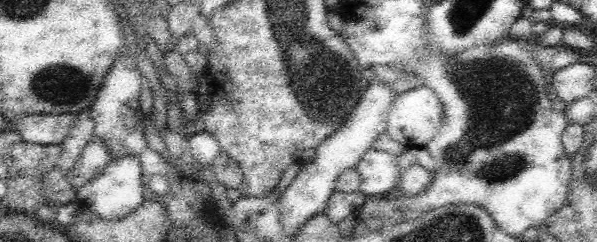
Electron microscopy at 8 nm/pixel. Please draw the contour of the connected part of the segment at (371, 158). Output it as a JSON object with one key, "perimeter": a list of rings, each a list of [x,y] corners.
{"perimeter":[[[370,149],[356,165],[360,178],[359,190],[368,198],[378,198],[396,188],[402,172],[396,159],[386,151]]]}

